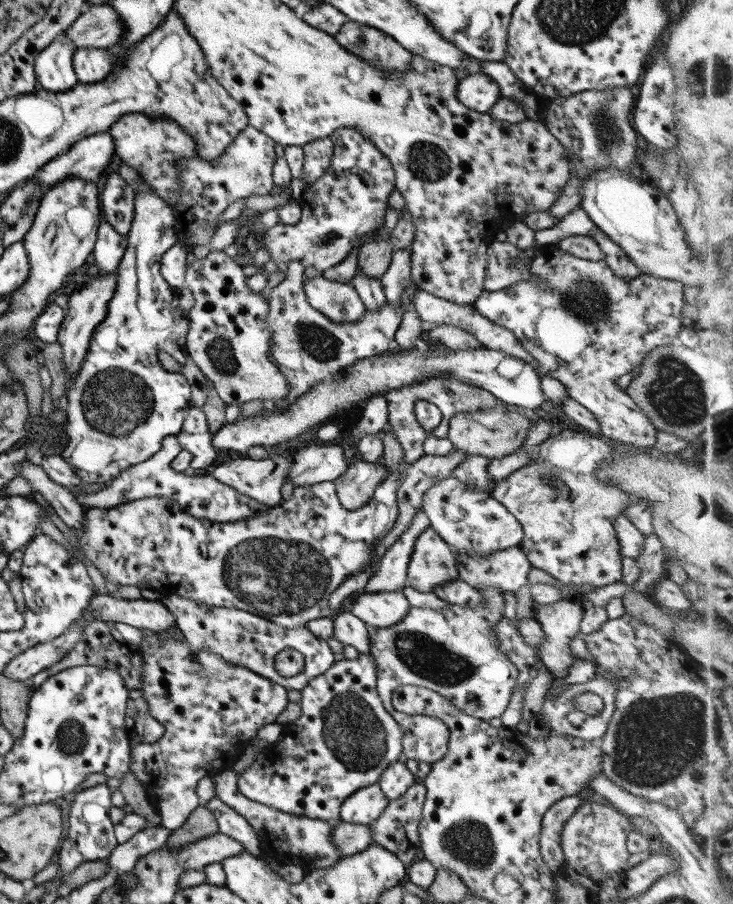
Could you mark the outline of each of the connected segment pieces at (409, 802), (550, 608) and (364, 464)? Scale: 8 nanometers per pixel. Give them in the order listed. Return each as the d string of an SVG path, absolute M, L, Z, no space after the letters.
M421 784L412 785L403 796L389 801L381 815L369 824L373 844L389 850L406 866L416 860L419 855L418 822L421 820L424 795L425 788Z
M565 599L534 607L533 618L546 634L537 654L553 678L566 676L567 668L574 660L569 655L568 642L579 634L583 611L581 602Z
M355 460L345 472L333 480L336 497L340 505L347 510L357 510L374 493L375 487L389 475L387 468L380 462Z

